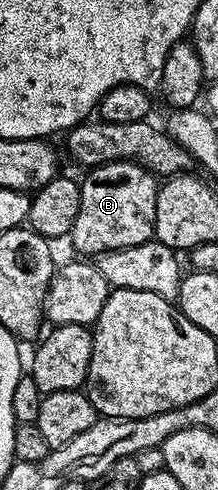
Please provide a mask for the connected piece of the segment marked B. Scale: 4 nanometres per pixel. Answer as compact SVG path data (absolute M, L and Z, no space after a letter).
M128 161L103 163L92 168L86 175L89 176L80 180L79 217L75 217L71 232L73 247L81 254L78 256L96 257L104 251L143 245L154 238L158 176L140 163Z

